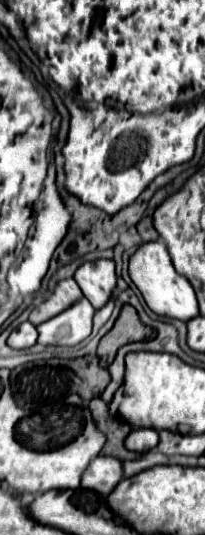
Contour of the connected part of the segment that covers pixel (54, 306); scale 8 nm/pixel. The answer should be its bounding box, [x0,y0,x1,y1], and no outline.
[30,278,82,326]

